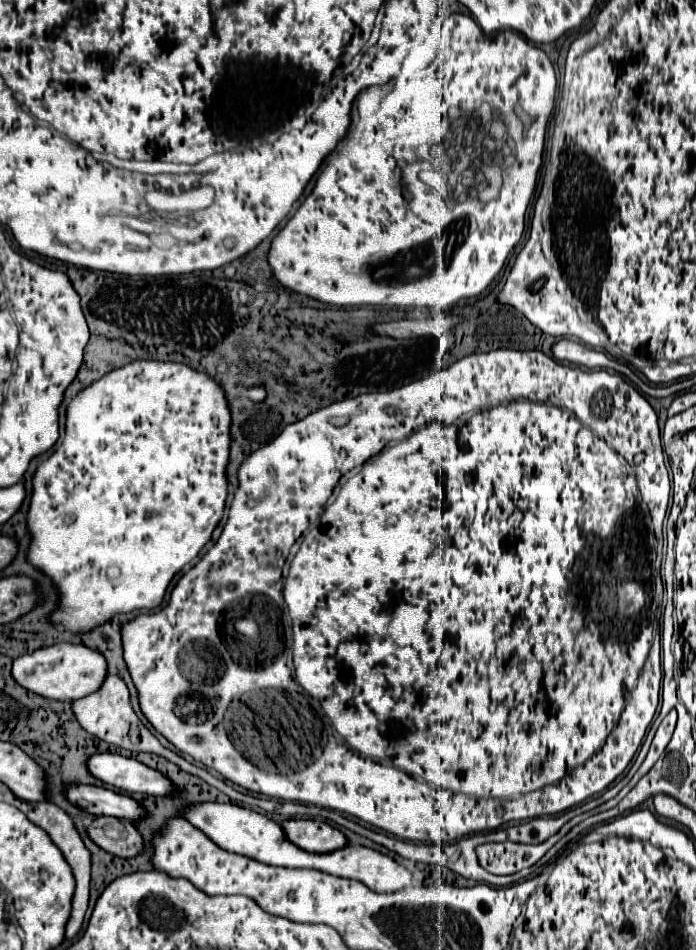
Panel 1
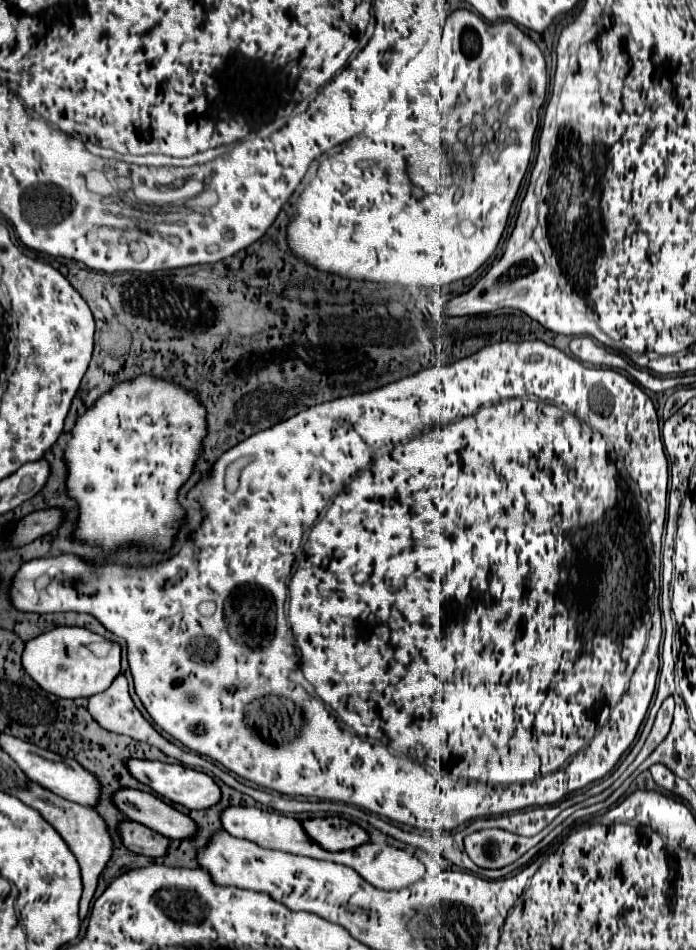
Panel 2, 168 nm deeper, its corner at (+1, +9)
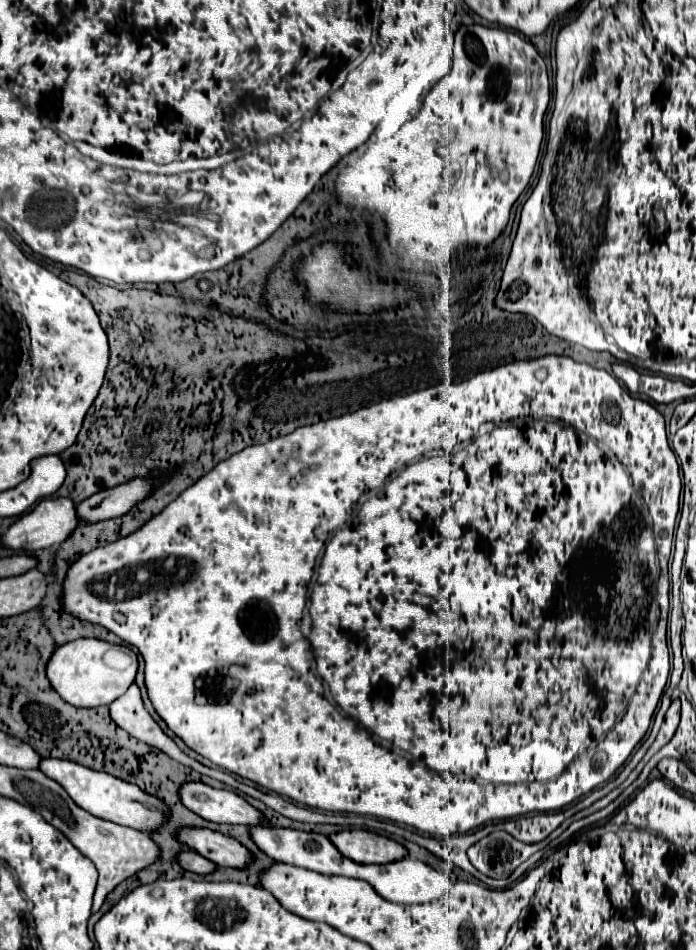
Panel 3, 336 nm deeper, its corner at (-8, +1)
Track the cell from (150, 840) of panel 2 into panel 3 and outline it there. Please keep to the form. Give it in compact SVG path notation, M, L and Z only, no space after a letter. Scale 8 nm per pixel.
M180 850L176 854L176 860L184 870L190 870L190 872L196 872L196 874L208 874L216 868L216 864L212 864L210 860L202 858L200 854L196 854L192 850Z

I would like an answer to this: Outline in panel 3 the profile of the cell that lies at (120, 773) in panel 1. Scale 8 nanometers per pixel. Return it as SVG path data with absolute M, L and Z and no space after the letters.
M202 782L180 784L180 802L202 816L208 822L224 822L224 824L264 824L262 814L252 808L242 796L232 790L214 788Z

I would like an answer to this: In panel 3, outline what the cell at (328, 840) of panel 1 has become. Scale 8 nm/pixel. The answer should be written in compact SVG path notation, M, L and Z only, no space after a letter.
M342 830L330 834L330 840L342 856L348 856L358 864L386 864L400 860L406 854L402 844L368 830Z

